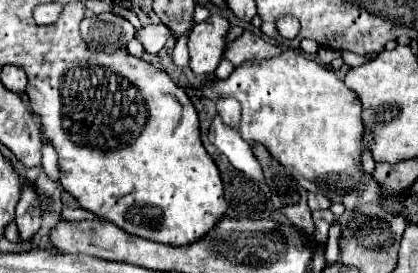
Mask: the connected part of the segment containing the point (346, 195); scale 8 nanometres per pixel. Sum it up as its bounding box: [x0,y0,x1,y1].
[208,50,380,210]

